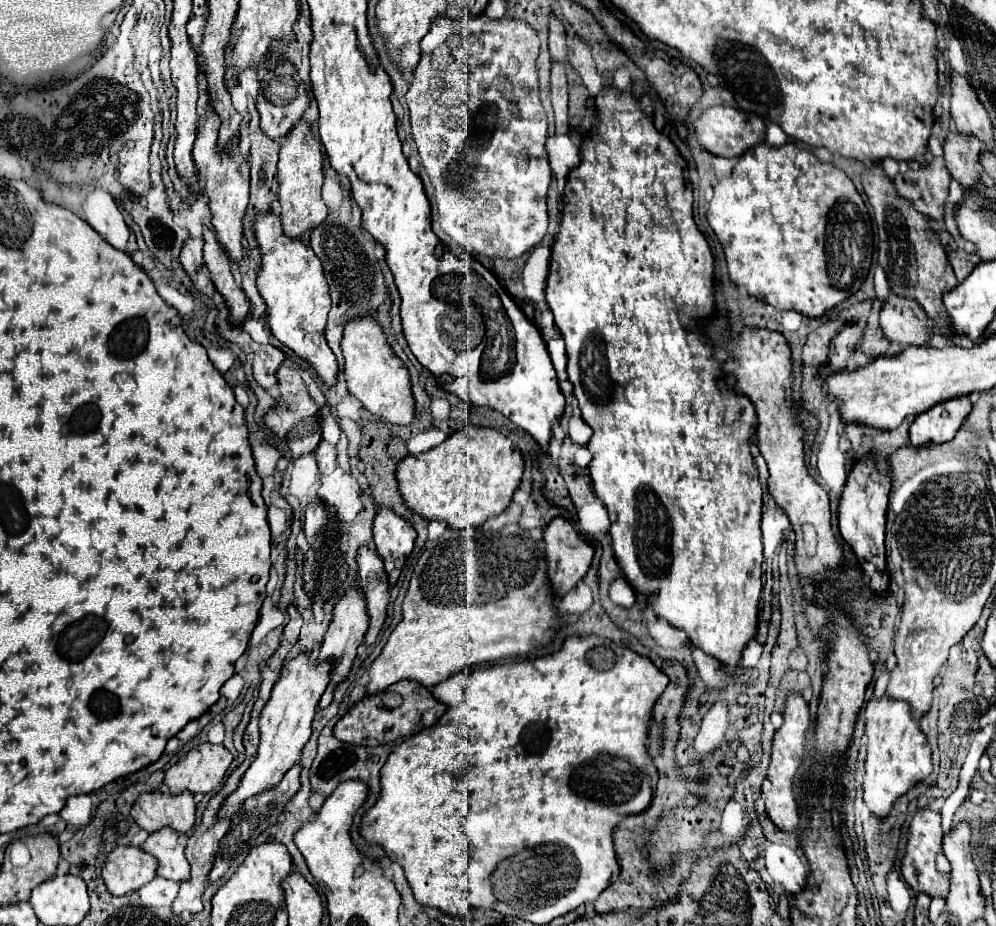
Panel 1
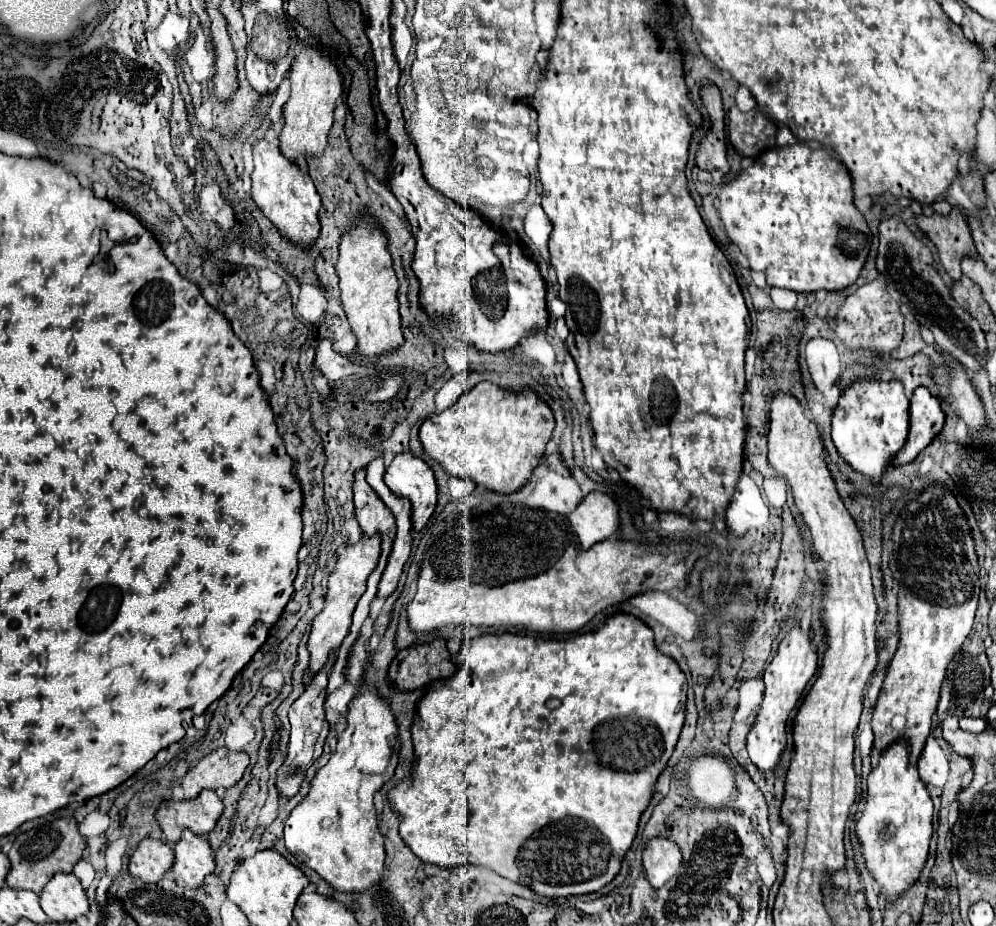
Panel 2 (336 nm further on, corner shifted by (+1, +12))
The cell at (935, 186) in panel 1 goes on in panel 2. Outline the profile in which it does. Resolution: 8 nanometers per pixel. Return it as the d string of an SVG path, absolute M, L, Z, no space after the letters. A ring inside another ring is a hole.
M954 207L948 217L942 217L938 213L920 215L916 223L928 235L928 239L936 245L940 263L946 269L946 273L952 277L952 281L960 281L962 277L960 261L964 257L978 255L970 237L966 215L960 213L958 207Z

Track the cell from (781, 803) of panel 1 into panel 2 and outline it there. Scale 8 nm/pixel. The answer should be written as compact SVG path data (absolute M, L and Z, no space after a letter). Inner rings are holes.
M794 625L788 635L782 639L778 645L778 653L770 661L770 665L764 671L764 697L760 711L756 715L756 721L746 737L748 743L748 753L752 763L760 771L772 771L786 749L786 723L788 723L788 713L796 707L798 699L802 697L806 685L814 677L818 669L818 655L816 649L812 647L812 637L800 629L800 625Z

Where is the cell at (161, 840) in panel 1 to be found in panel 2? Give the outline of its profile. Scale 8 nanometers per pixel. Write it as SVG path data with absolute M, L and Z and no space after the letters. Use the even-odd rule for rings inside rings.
M184 831L176 843L176 861L172 873L180 887L202 887L204 879L214 873L214 851L210 843L192 831Z

